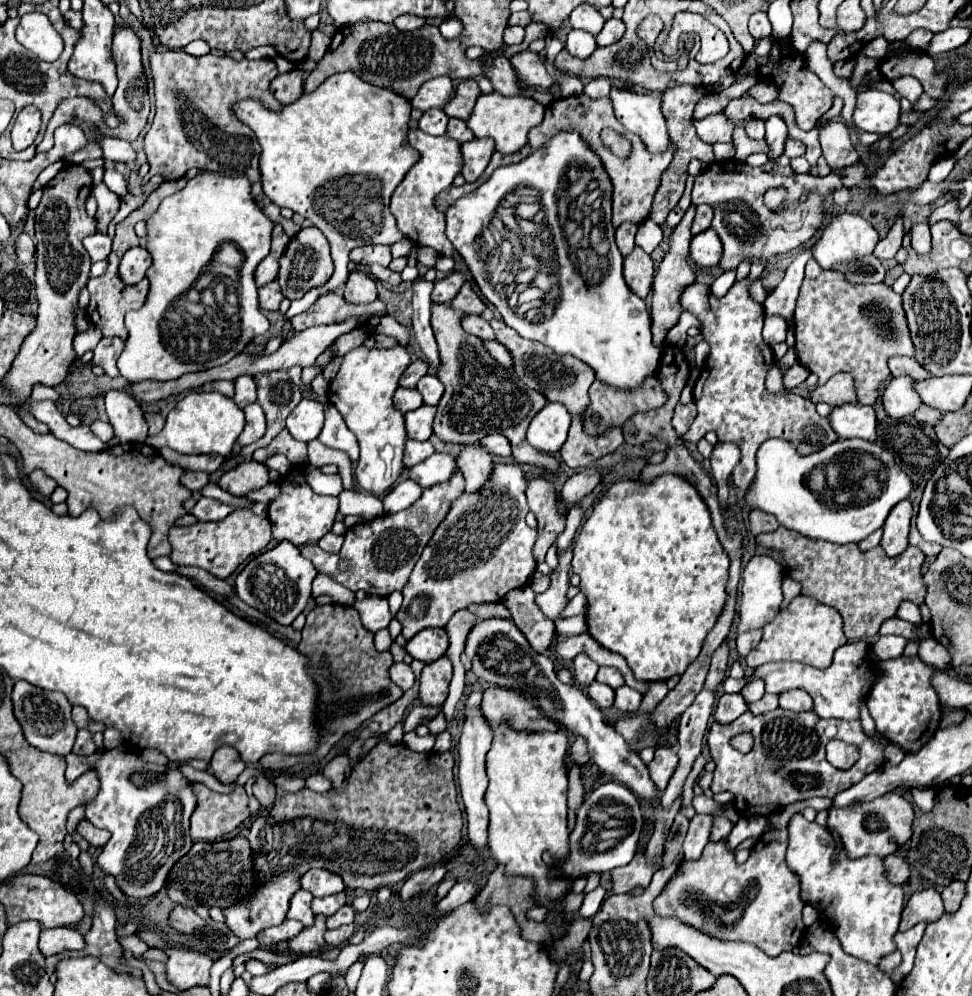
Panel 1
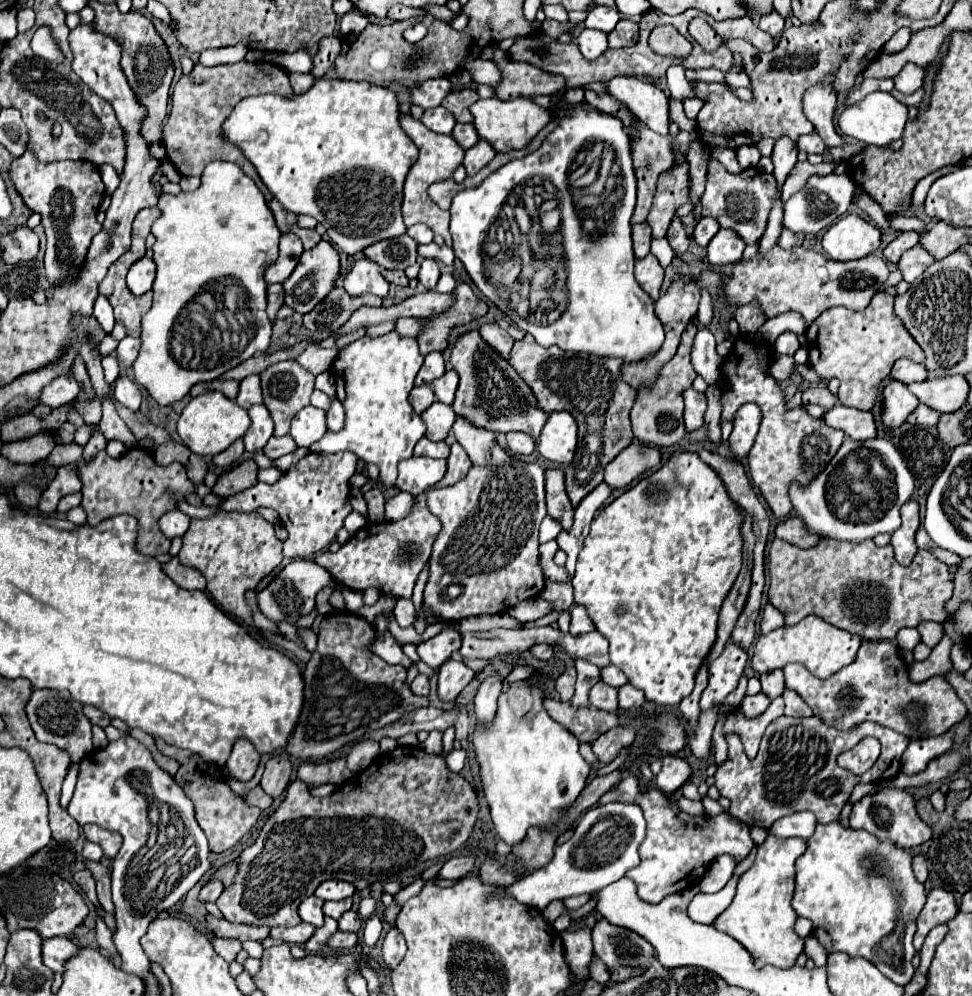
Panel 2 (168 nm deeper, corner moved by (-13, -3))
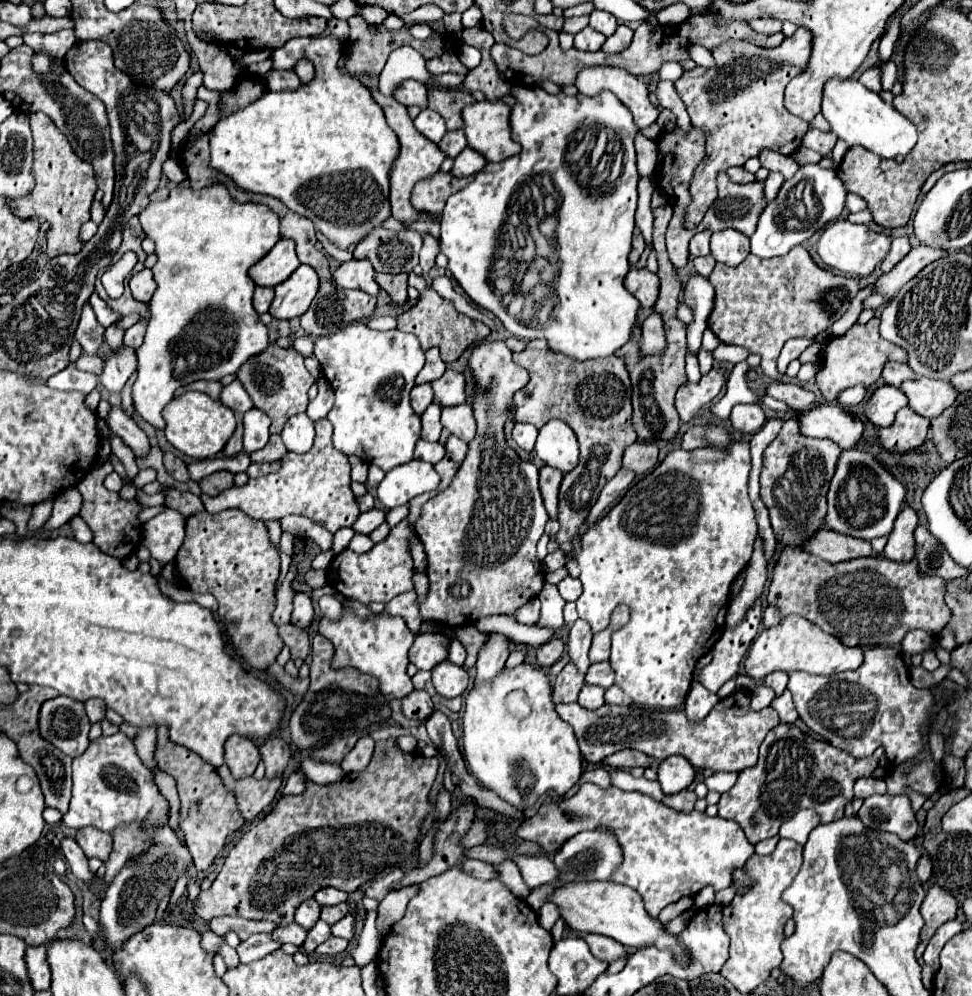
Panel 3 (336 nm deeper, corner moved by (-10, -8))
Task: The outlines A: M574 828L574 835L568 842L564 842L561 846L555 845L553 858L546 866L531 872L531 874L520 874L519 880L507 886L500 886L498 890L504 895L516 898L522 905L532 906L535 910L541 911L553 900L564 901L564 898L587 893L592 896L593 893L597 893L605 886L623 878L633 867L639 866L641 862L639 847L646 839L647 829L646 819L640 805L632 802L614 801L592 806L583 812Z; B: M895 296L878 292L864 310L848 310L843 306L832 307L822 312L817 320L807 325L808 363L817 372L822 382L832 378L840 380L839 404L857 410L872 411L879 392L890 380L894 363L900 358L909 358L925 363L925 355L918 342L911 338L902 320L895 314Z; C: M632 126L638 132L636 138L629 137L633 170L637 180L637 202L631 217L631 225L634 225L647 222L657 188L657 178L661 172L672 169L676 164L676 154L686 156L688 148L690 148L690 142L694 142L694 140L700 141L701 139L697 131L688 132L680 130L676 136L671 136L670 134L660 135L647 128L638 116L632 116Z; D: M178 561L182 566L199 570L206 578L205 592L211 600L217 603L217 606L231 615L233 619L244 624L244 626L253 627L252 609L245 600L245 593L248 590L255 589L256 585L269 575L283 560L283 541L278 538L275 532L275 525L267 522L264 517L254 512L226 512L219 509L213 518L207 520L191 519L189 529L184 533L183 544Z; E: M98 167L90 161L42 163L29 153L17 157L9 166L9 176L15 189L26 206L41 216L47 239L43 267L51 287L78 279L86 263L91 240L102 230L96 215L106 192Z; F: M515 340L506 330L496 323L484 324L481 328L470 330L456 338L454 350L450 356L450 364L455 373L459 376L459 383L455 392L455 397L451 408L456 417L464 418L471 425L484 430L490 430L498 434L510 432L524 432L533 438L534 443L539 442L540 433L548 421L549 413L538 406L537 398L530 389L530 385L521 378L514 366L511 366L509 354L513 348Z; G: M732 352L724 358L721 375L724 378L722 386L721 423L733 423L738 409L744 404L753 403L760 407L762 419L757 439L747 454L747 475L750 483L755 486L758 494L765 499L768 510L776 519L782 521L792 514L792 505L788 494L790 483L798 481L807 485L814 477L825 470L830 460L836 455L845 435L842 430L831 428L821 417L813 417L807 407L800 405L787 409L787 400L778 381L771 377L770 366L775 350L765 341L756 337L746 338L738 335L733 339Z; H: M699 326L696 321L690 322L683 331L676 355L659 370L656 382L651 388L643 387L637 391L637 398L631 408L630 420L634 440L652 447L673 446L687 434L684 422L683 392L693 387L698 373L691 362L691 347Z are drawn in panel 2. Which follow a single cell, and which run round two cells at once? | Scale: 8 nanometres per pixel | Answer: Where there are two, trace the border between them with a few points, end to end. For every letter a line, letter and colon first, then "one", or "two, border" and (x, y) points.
A: one
B: one
C: one
D: one
E: one
F: two, border (479, 330), (481, 337), (497, 353), (508, 359)
G: one
H: one

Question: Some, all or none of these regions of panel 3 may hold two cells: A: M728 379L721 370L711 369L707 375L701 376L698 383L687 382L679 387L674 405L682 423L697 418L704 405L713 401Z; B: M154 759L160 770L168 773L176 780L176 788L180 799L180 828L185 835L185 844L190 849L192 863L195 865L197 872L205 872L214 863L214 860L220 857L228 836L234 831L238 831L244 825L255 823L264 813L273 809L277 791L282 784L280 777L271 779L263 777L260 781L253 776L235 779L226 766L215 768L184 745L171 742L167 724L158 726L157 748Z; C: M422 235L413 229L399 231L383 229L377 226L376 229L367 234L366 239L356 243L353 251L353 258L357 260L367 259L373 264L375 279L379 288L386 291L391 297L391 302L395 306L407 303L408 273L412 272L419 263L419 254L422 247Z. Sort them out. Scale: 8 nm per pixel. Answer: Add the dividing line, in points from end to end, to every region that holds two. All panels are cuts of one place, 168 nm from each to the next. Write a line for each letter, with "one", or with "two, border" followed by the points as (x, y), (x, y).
A: one
B: two, border (216, 768), (219, 778), (234, 795), (240, 815), (247, 823)
C: two, border (376, 272), (405, 272), (407, 274)

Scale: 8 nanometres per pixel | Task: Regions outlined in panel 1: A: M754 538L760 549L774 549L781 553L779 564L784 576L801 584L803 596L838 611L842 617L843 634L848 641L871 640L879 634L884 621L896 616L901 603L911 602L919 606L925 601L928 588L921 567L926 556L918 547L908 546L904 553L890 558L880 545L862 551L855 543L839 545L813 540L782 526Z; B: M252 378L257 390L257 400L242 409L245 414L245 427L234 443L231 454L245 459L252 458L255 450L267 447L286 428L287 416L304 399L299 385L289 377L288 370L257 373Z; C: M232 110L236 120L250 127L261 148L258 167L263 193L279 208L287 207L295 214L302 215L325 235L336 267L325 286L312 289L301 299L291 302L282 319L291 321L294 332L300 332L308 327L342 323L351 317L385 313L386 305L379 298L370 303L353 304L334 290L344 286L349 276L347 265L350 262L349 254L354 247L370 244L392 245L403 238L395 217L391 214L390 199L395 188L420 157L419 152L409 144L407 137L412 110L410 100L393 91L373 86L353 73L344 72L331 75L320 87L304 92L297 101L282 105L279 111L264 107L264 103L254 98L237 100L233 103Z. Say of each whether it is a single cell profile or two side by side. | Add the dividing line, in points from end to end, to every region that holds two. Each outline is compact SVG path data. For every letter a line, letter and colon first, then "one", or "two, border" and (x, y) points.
A: one
B: two, border (256, 402), (264, 413), (265, 430), (261, 436), (247, 444), (240, 451), (240, 455)
C: two, border (333, 291), (323, 292), (308, 307), (295, 314), (290, 320)

